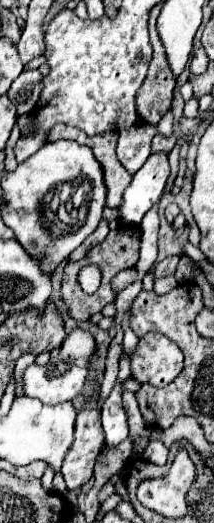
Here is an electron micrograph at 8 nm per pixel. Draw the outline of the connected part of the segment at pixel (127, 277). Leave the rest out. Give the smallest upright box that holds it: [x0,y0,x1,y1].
[111,270,137,294]

